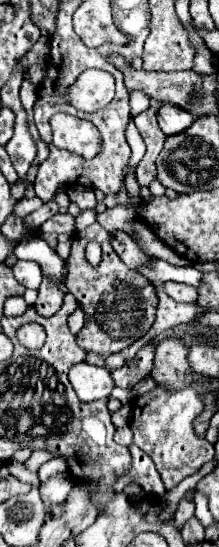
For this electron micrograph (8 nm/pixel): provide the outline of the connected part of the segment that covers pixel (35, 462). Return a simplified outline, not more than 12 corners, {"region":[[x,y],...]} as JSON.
{"region":[[34,450],[24,462],[30,472],[36,472],[44,462],[54,458],[50,452]]}

